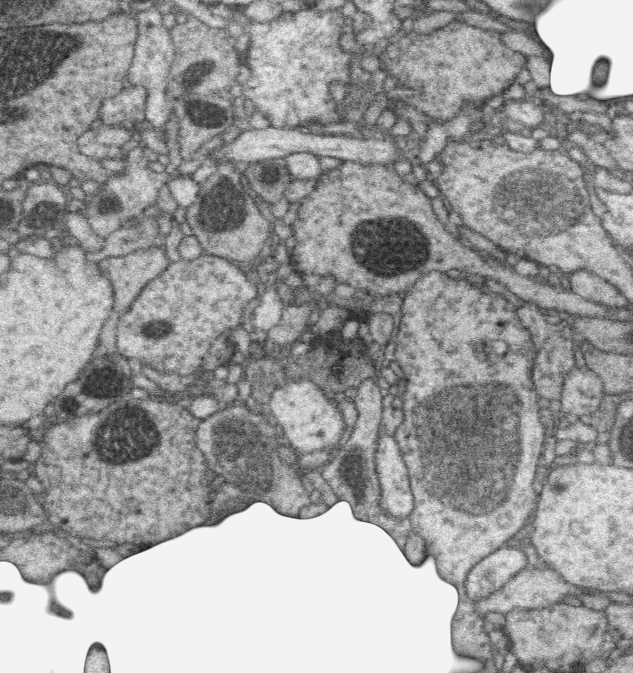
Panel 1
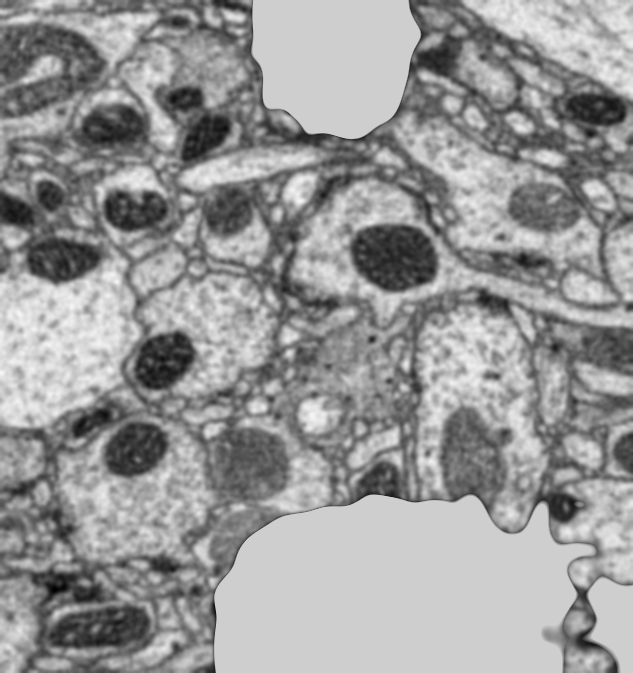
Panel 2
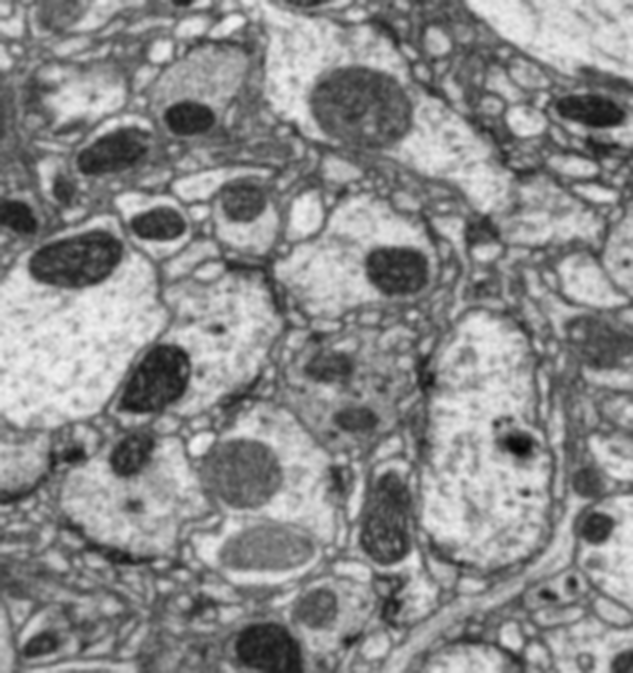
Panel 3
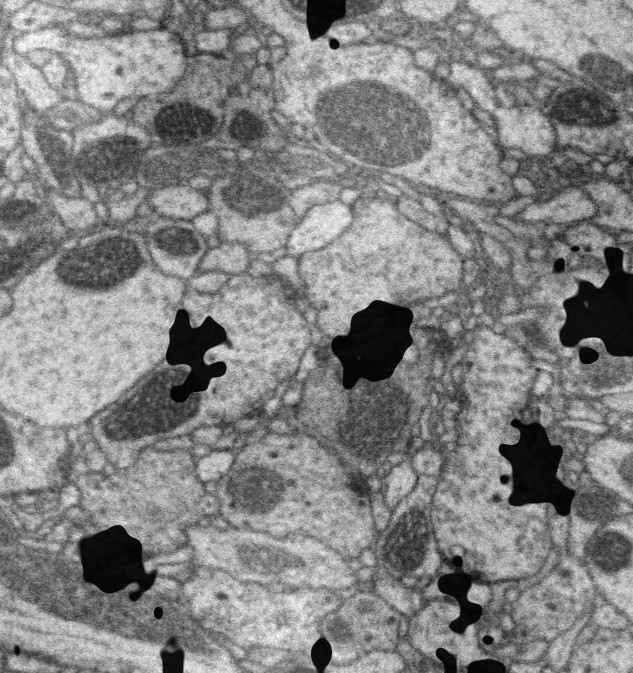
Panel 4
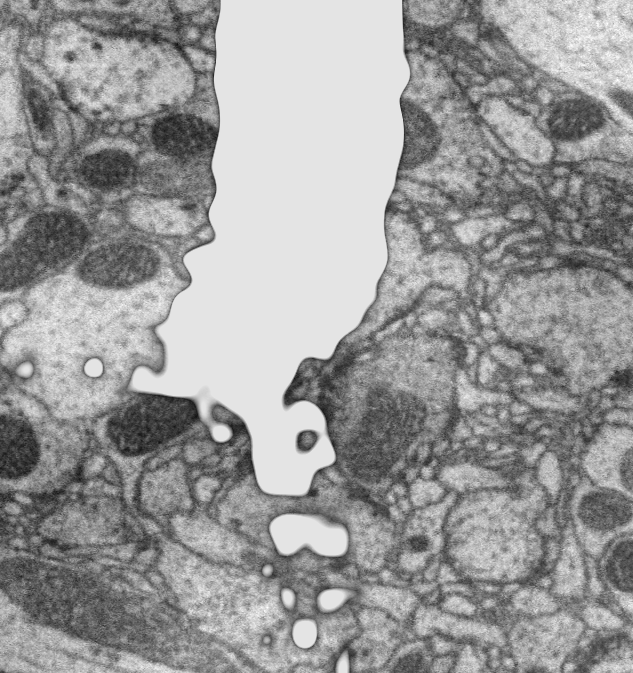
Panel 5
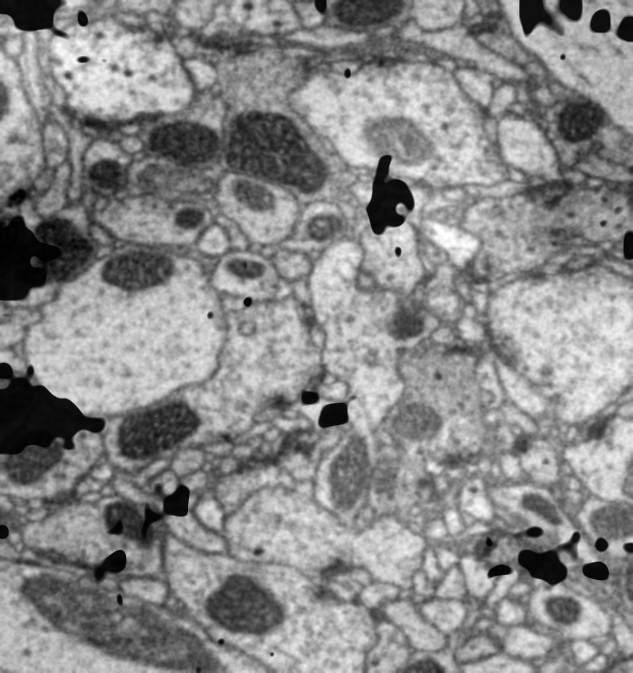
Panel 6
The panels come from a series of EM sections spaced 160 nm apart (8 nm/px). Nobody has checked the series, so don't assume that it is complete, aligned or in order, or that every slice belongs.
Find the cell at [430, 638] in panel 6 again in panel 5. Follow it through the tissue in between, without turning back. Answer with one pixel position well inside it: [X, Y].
[399, 602]

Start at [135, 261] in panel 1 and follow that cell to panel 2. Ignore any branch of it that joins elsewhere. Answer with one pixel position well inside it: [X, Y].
[160, 270]

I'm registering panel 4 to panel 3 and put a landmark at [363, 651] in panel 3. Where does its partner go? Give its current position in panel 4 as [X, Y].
[376, 656]

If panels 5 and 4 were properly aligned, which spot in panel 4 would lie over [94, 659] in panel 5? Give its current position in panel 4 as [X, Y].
[105, 659]

